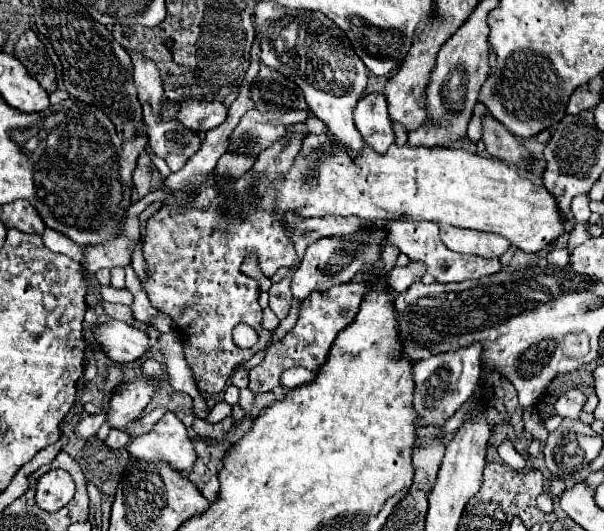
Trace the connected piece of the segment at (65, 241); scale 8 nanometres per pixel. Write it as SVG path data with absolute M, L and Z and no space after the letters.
M46 228L44 234L42 234L42 240L44 246L52 252L60 252L60 254L66 254L66 256L72 256L76 262L84 264L86 258L84 258L84 250L82 246L74 244L68 236L64 236L62 232L56 232L52 228Z

